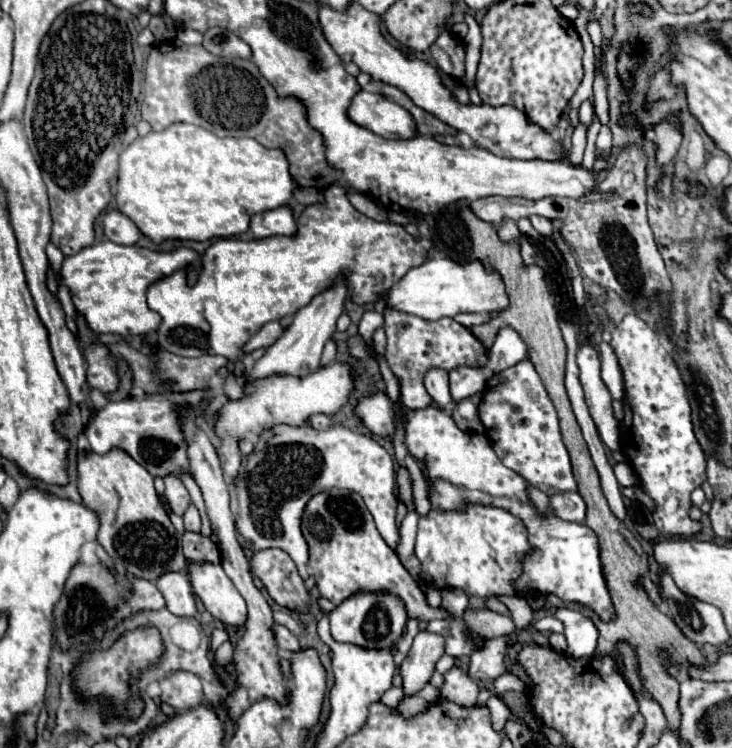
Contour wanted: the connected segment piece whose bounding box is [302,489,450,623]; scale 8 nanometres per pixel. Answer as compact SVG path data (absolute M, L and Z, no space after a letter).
M330 489L314 495L306 505L302 531L310 545L310 569L320 595L334 605L340 605L356 593L392 593L404 603L410 619L424 623L432 619L450 619L442 607L434 609L428 605L422 589L404 569L396 551L380 537L374 519L358 493Z

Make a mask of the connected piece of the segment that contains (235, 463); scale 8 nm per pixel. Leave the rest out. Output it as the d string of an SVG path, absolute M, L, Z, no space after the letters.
M330 363L324 369L318 369L306 377L292 377L292 375L272 375L260 381L252 381L244 385L246 397L242 401L228 401L218 417L216 423L216 435L222 439L222 445L218 449L218 455L224 457L224 477L228 481L234 481L238 475L240 467L240 449L238 443L240 439L252 431L260 435L262 431L278 425L278 423L288 423L288 425L304 425L308 423L308 417L314 413L324 413L332 415L336 413L342 405L346 405L354 385L354 375L348 365L342 363Z

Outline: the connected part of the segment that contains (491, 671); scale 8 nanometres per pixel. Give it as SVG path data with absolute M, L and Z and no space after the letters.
M514 633L496 639L486 639L484 645L472 653L472 661L468 665L468 677L476 681L494 681L496 677L506 673L504 657L514 643L516 643Z

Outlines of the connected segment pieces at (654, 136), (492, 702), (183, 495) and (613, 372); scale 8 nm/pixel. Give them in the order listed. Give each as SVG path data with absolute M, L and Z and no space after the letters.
M666 119L666 121L658 123L654 129L648 129L644 135L646 135L646 139L650 139L658 145L656 159L660 165L668 165L674 161L676 151L682 141L678 119Z
M490 697L490 699L488 699L488 711L490 711L490 715L492 715L492 727L496 727L496 731L501 731L504 723L506 723L508 717L510 717L508 707L506 707L498 697Z
M174 475L164 477L164 483L166 483L166 499L168 499L172 511L176 511L176 515L184 517L184 511L188 509L188 503L190 503L190 495L188 495L186 487Z
M608 343L600 345L600 357L602 357L602 381L606 383L608 391L614 399L624 397L624 379L620 375L620 365L616 359L616 353L610 349Z

